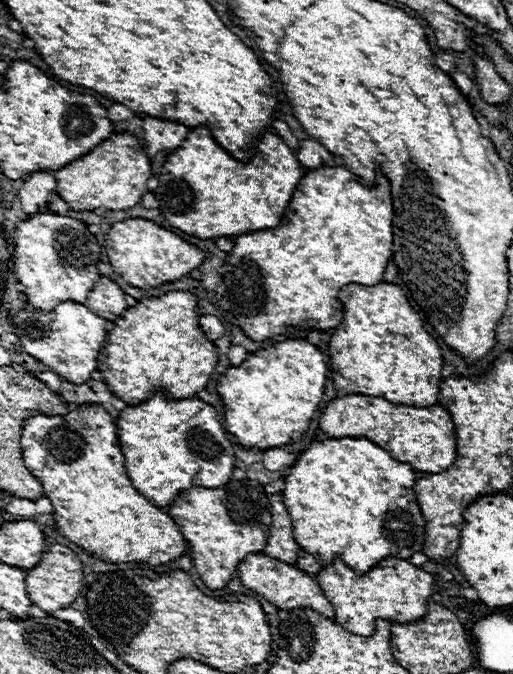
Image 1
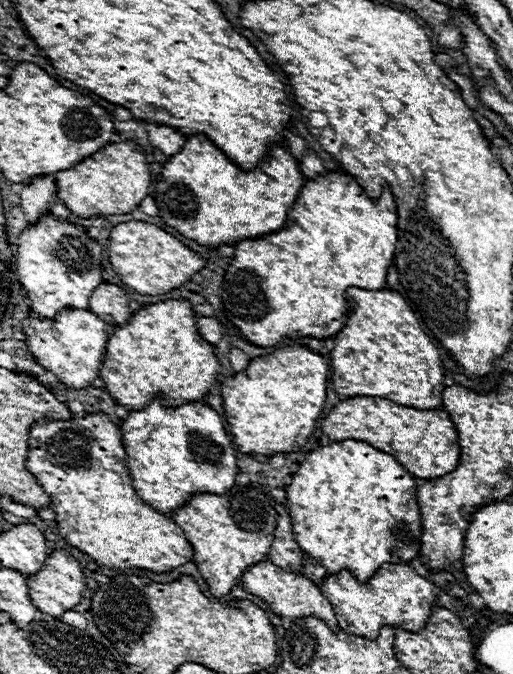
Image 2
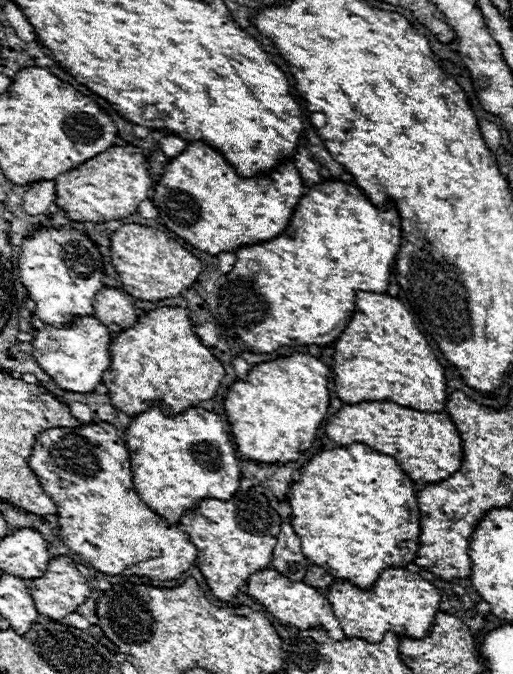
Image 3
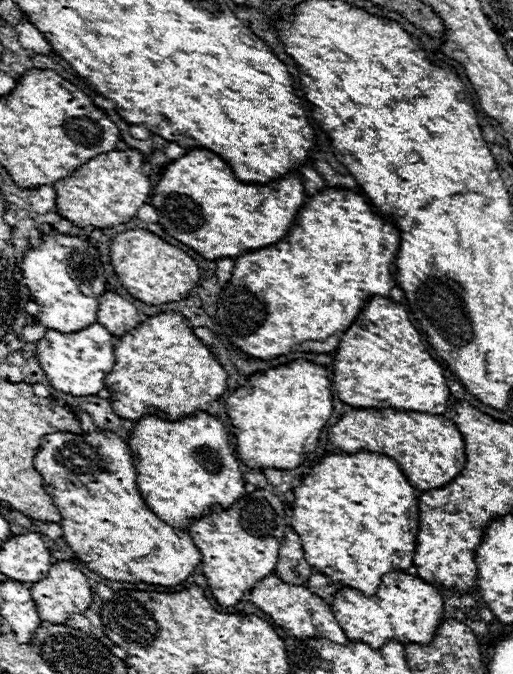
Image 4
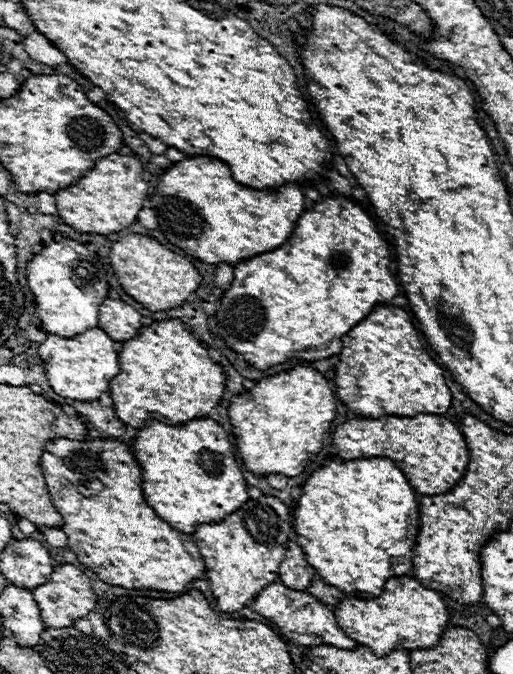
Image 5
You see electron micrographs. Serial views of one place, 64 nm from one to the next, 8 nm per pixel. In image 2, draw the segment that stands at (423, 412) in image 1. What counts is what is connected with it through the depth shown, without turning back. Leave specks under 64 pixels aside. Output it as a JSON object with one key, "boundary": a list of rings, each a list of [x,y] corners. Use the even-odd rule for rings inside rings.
{"boundary":[[[346,398],[338,402],[324,418],[322,430],[332,440],[364,440],[370,446],[392,454],[396,462],[416,478],[438,478],[452,472],[460,458],[458,434],[450,414],[442,408],[416,410],[394,404],[386,398]]]}

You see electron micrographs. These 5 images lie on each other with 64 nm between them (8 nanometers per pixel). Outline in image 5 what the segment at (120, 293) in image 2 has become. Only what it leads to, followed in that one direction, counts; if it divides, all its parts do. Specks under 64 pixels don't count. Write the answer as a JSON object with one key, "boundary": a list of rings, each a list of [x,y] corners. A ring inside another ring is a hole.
{"boundary":[[[106,298],[98,314],[98,326],[116,342],[124,342],[136,336],[136,332],[142,326],[140,320],[142,316],[132,306],[114,298]]]}

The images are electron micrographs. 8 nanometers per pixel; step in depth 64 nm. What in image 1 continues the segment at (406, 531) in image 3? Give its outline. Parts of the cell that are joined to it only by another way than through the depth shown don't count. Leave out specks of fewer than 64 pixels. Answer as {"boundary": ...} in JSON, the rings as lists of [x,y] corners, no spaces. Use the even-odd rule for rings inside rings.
{"boundary":[[[364,436],[326,438],[312,442],[306,452],[300,454],[296,464],[284,478],[282,498],[292,518],[294,540],[320,564],[328,564],[336,554],[356,572],[364,574],[374,568],[382,558],[410,558],[424,546],[424,518],[416,502],[416,474],[410,464],[396,462],[386,450],[376,446]]]}

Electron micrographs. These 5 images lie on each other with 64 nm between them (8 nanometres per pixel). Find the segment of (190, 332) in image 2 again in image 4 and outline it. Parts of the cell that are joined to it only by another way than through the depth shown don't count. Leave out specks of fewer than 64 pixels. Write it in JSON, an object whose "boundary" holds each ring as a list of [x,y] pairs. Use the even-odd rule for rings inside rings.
{"boundary":[[[160,312],[140,322],[114,346],[114,370],[106,374],[112,408],[120,418],[138,422],[148,410],[160,410],[166,420],[178,420],[194,410],[206,410],[208,402],[224,394],[226,370],[192,332],[180,312]]]}

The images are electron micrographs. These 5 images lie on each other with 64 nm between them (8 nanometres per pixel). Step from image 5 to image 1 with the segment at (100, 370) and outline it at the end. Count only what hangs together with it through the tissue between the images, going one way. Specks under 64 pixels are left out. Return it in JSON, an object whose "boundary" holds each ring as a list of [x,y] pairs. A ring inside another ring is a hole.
{"boundary":[[[62,302],[54,310],[20,310],[14,314],[12,324],[26,354],[50,366],[58,376],[72,384],[84,384],[96,370],[96,356],[108,334],[108,320],[96,316],[84,304]]]}

